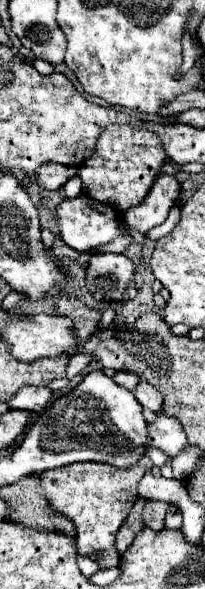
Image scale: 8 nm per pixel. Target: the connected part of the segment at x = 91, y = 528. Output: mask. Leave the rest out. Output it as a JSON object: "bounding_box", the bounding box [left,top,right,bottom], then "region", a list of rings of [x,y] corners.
{"bounding_box":[39,460,153,568],"region":[[[147,460],[147,468],[143,464],[135,464],[135,468],[111,468],[107,464],[95,462],[79,462],[67,464],[61,468],[53,468],[39,474],[43,494],[57,514],[71,520],[77,528],[77,552],[81,556],[89,556],[91,552],[101,552],[101,568],[111,568],[115,564],[115,534],[131,512],[137,496],[137,484],[145,476],[147,470],[153,468],[153,462]]]}

